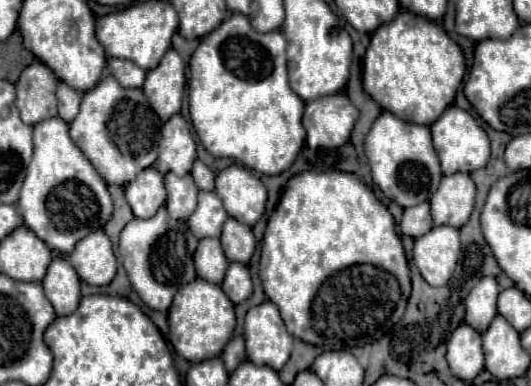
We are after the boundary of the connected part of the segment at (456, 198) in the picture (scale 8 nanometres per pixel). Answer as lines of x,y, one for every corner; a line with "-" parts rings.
449,175
441,179
441,187
431,195
431,211
435,225
461,227
467,223
473,203
475,185
469,175

